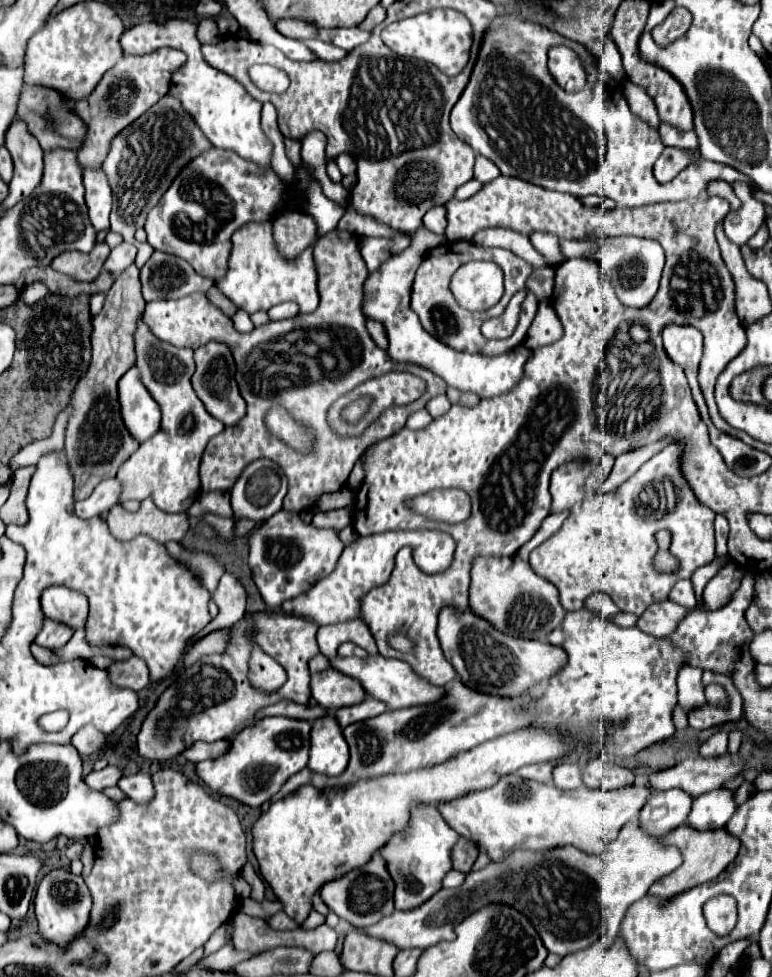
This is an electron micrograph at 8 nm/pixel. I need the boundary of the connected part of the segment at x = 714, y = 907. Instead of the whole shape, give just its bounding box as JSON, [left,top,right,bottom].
[704,896,736,936]

